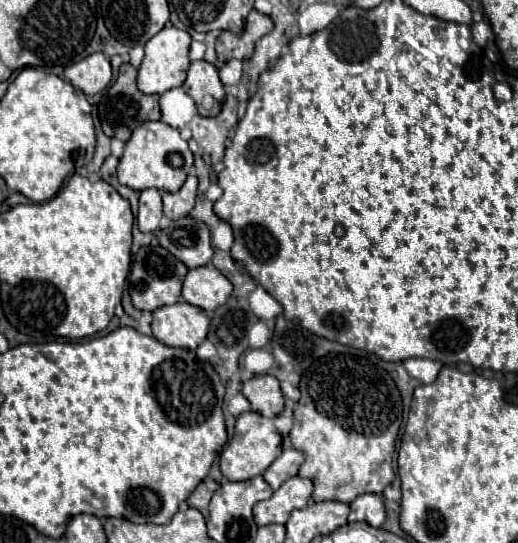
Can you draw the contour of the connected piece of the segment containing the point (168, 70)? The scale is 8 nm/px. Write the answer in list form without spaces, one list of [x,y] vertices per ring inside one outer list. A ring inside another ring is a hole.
[[[164,26],[154,38],[146,42],[146,54],[142,66],[138,68],[138,88],[144,94],[162,94],[170,88],[182,86],[186,80],[186,70],[190,66],[188,50],[190,50],[190,34],[186,30],[178,30],[174,26]]]

